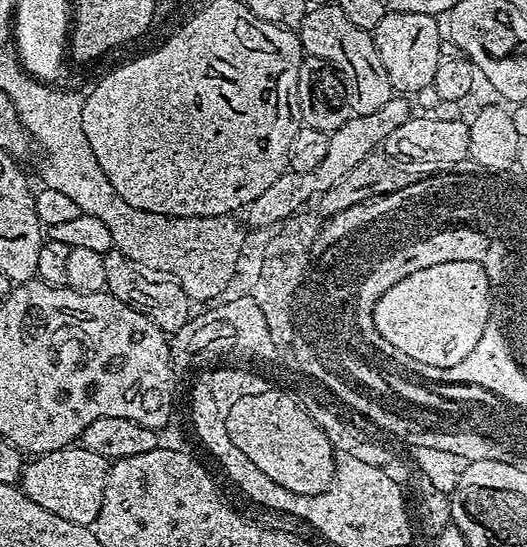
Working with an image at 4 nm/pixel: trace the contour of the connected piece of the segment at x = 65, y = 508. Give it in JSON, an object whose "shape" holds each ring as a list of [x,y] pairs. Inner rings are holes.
{"shape":[[[81,445],[52,449],[52,453],[35,455],[22,468],[20,490],[36,505],[64,517],[81,527],[90,527],[104,505],[104,485],[110,472],[110,463],[100,453]]]}

